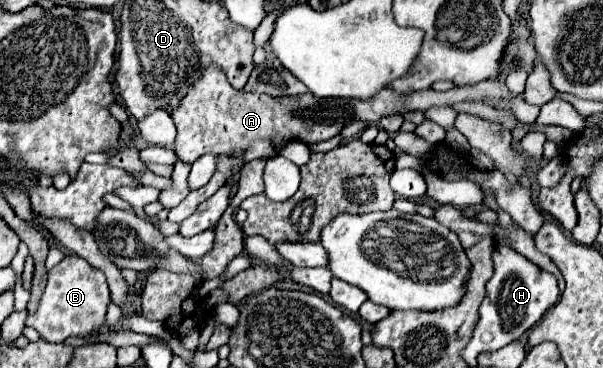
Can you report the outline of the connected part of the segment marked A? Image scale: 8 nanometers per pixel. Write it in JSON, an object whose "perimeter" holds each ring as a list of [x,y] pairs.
{"perimeter":[[[210,64],[202,72],[202,76],[188,88],[184,98],[180,100],[178,108],[172,112],[174,124],[178,128],[176,134],[176,154],[180,160],[192,164],[204,154],[230,154],[240,156],[246,162],[258,160],[258,158],[272,158],[280,152],[280,148],[290,140],[302,140],[302,142],[320,142],[328,140],[340,130],[350,124],[352,120],[362,122],[378,122],[384,116],[396,114],[398,110],[426,110],[432,106],[450,106],[464,100],[478,100],[482,98],[506,98],[512,94],[508,92],[504,82],[498,80],[486,80],[478,82],[474,86],[454,86],[448,92],[436,92],[436,90],[420,90],[412,92],[406,98],[396,96],[394,92],[378,92],[374,100],[338,100],[338,98],[316,98],[314,94],[306,92],[300,96],[284,96],[284,98],[272,98],[268,94],[248,94],[244,90],[234,90],[230,82],[226,80],[224,72]]]}

